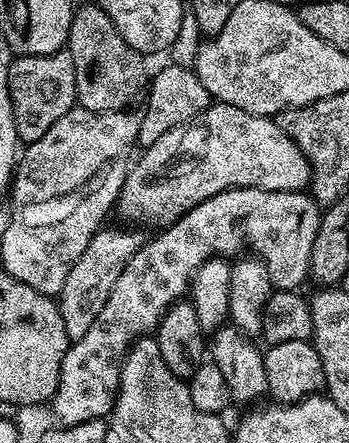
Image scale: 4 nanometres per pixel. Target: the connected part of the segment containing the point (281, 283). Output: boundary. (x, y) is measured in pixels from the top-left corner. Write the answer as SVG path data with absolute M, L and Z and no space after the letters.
M255 186L248 188L236 188L235 190L225 190L216 196L212 196L208 200L204 200L200 204L196 204L196 208L192 208L186 214L181 214L175 222L169 223L155 238L147 237L143 241L142 247L136 252L136 256L132 256L132 260L128 260L128 264L124 264L124 272L120 272L120 277L116 279L116 284L112 284L112 292L108 292L108 300L104 300L104 308L100 308L100 316L96 316L96 320L92 320L92 328L88 328L88 332L84 332L84 336L80 336L80 340L70 343L68 352L62 361L60 368L60 384L56 388L52 399L52 407L54 406L54 414L57 420L64 426L75 426L81 422L87 422L93 418L105 419L110 411L114 409L114 402L118 399L118 372L122 364L123 358L126 357L127 350L131 344L138 338L144 338L153 335L158 328L158 321L164 317L166 310L172 303L179 301L189 291L190 280L197 269L203 262L209 258L219 256L238 256L243 253L245 246L251 246L253 253L268 268L268 276L270 277L270 285L274 290L298 290L302 281L307 281L310 272L310 257L312 256L312 244L316 244L316 232L320 228L320 220L322 219L322 210L319 203L315 202L309 193L300 190L285 190L284 192L276 192L275 190L261 190Z

